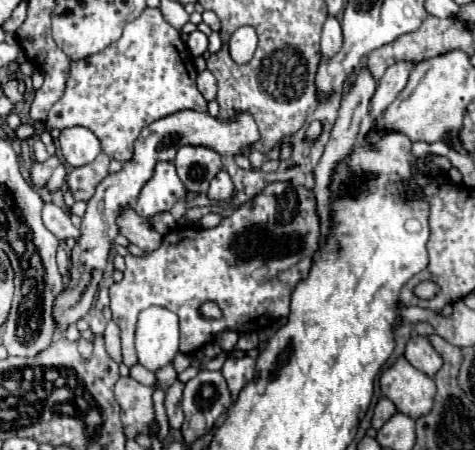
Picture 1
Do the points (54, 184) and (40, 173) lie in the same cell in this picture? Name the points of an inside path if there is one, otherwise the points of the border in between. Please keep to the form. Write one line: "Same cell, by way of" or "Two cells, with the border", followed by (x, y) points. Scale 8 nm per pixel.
Two cells, with the border (46, 185), (48, 180), (51, 178), (54, 170), (62, 162)

